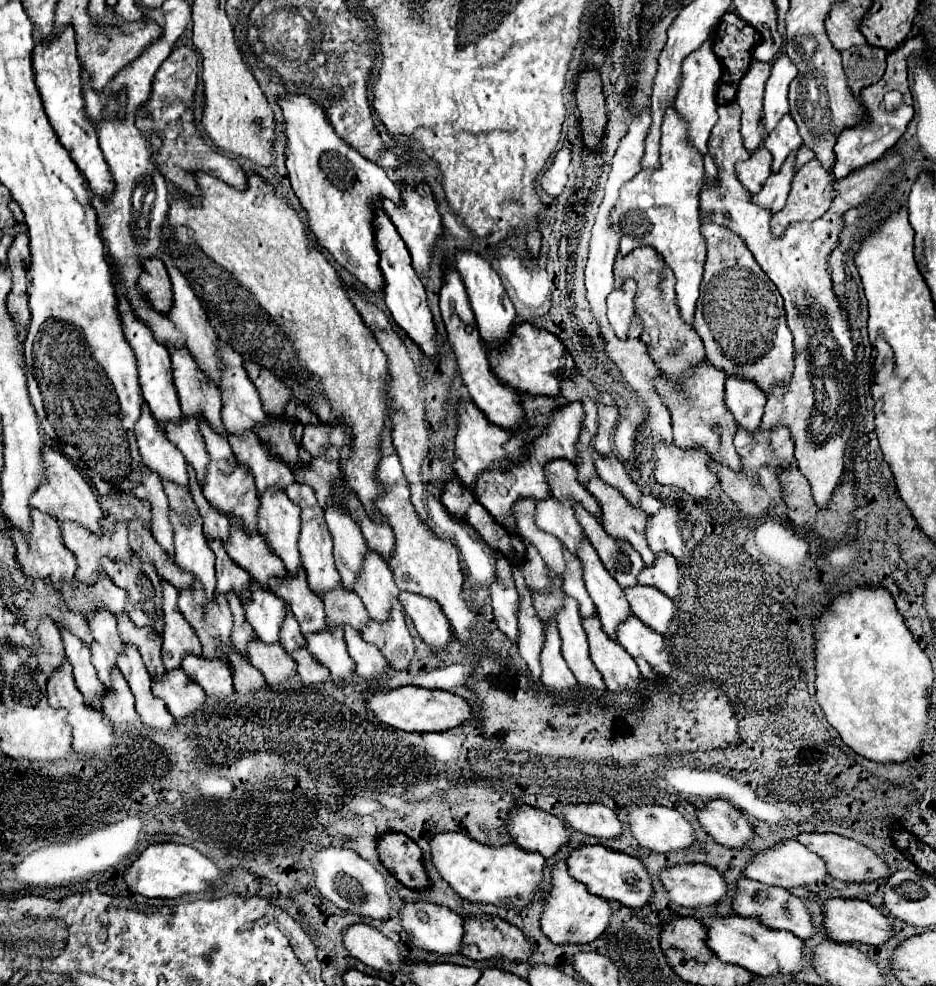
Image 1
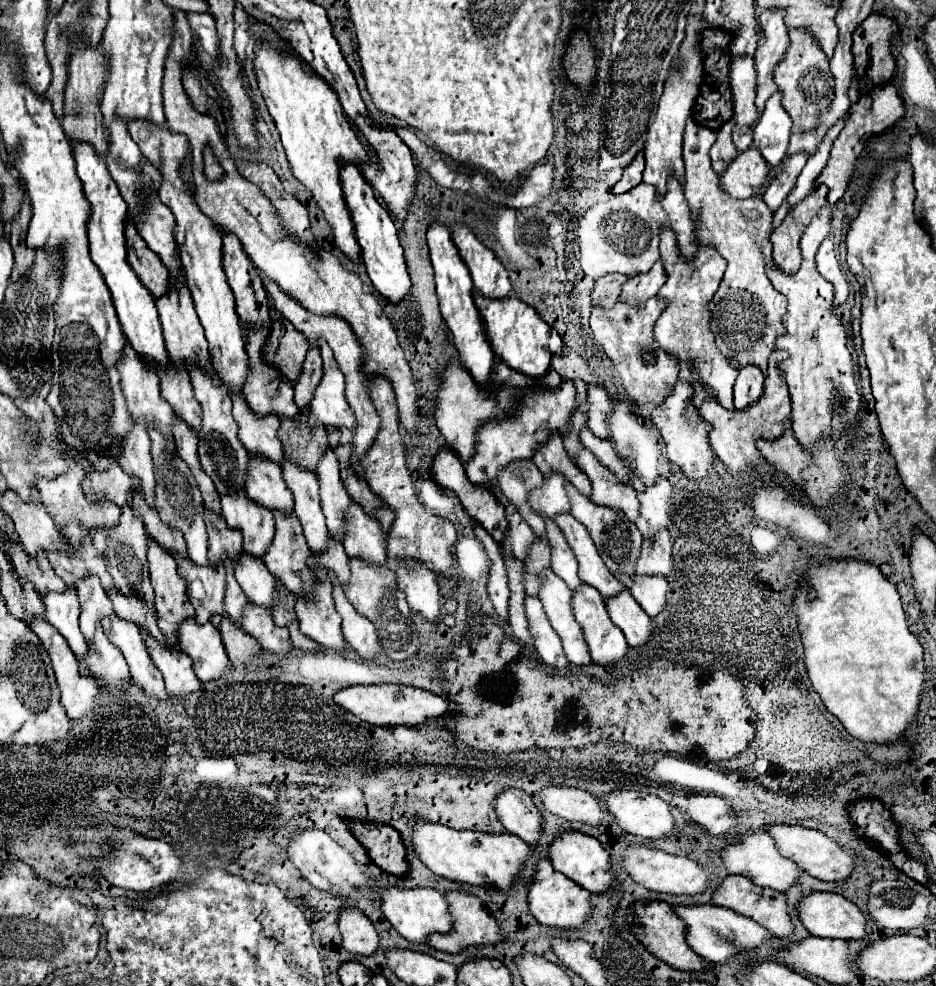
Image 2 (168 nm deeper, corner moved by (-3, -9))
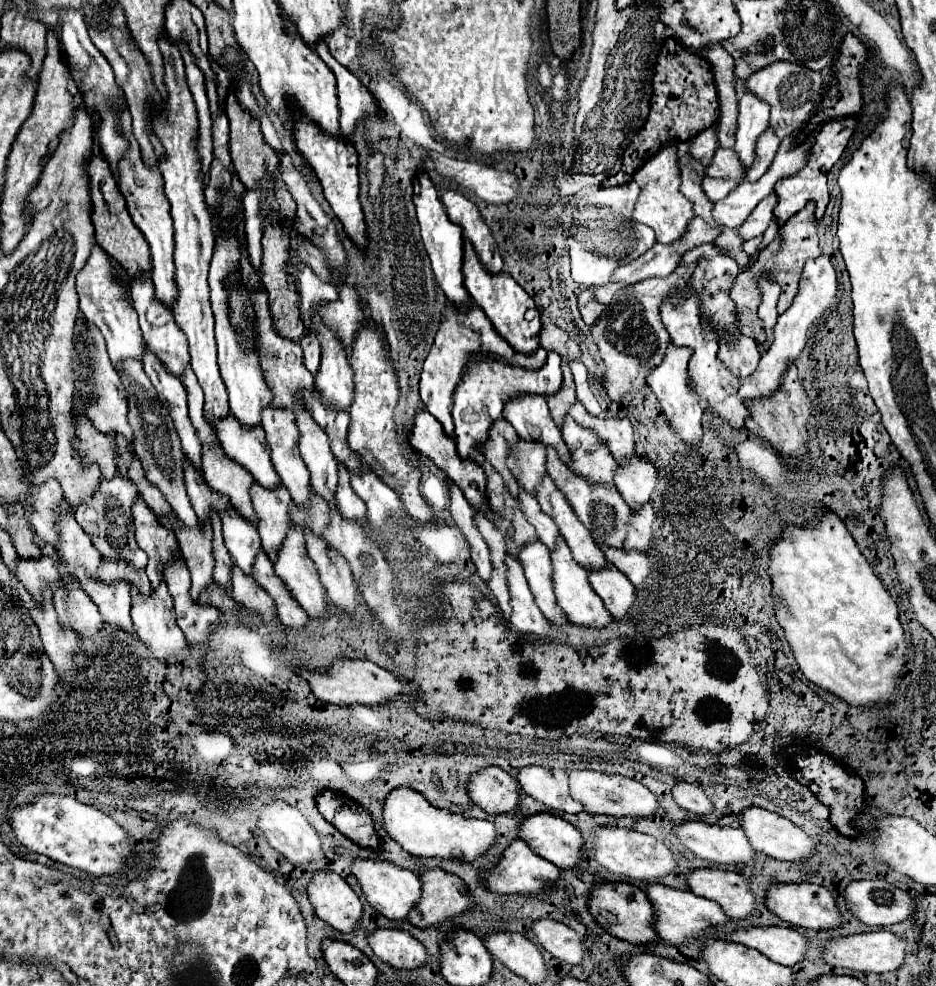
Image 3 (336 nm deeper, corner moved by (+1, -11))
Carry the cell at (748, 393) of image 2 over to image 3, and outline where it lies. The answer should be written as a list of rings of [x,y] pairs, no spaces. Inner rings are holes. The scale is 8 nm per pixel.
[[[738,335],[736,347],[728,347],[728,337],[720,337],[720,351],[718,359],[732,371],[736,377],[748,377],[756,371],[760,361],[760,353],[756,349],[754,339]]]

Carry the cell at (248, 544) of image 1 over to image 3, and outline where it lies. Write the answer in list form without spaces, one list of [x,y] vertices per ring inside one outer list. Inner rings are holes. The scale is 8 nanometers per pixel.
[[[190,365],[188,369],[184,371],[184,387],[188,391],[188,409],[190,409],[190,419],[192,419],[192,425],[202,441],[202,471],[204,471],[204,479],[208,483],[208,487],[214,491],[214,493],[220,493],[220,495],[226,495],[232,503],[232,507],[246,519],[250,521],[252,525],[258,525],[258,515],[252,507],[252,497],[250,497],[250,487],[254,483],[252,475],[248,475],[248,471],[244,471],[244,467],[240,467],[238,463],[234,463],[232,459],[228,459],[216,439],[216,435],[212,435],[212,427],[206,423],[204,419],[204,413],[202,413],[202,405],[204,405],[204,395],[202,395],[202,389],[196,381],[196,375],[192,373]]]

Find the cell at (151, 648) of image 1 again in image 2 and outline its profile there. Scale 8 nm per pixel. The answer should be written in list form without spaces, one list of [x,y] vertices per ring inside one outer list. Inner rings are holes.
[[[114,591],[110,593],[110,601],[114,605],[114,611],[118,611],[124,619],[136,621],[136,625],[140,625],[144,631],[154,633],[156,639],[164,639],[156,625],[156,611],[144,599],[138,595],[124,595],[120,591]]]

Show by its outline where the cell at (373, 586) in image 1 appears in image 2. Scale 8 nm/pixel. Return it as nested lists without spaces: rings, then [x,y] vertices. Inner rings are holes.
[[[350,499],[350,523],[344,533],[344,549],[350,557],[362,557],[370,563],[386,561],[386,545],[380,523],[370,517],[360,503]]]

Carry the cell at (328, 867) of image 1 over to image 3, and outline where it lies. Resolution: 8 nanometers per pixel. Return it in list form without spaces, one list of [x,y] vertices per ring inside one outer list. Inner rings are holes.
[[[286,803],[268,805],[260,813],[258,827],[264,831],[268,843],[294,865],[308,865],[308,863],[320,861],[320,857],[324,855],[322,847],[320,847],[320,835],[316,833],[316,829],[306,821],[306,817],[298,809],[294,809],[294,807],[286,805]]]

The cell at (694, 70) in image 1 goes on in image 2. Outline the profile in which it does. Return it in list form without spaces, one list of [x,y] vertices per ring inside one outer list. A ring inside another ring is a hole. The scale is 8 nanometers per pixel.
[[[690,117],[688,125],[686,125],[686,133],[684,133],[684,163],[686,163],[686,185],[684,185],[684,195],[686,195],[686,199],[688,199],[688,205],[692,207],[690,213],[694,213],[696,221],[700,223],[700,225],[698,225],[698,227],[700,227],[700,229],[698,229],[698,239],[700,239],[702,243],[706,243],[706,245],[712,245],[712,247],[714,247],[714,249],[716,249],[716,251],[728,261],[728,267],[726,267],[724,279],[722,279],[722,283],[720,283],[720,289],[716,291],[714,299],[710,301],[710,311],[712,311],[710,329],[716,333],[718,349],[720,349],[724,355],[728,355],[728,359],[732,361],[732,365],[736,365],[738,369],[742,369],[742,365],[750,365],[750,363],[754,363],[754,365],[760,365],[760,369],[764,369],[764,373],[766,373],[766,367],[768,367],[768,355],[774,351],[776,337],[780,337],[780,333],[784,333],[782,317],[784,317],[784,305],[786,305],[786,297],[784,297],[780,291],[776,291],[776,289],[772,287],[772,283],[770,283],[770,279],[768,279],[768,275],[766,275],[766,269],[774,265],[774,263],[772,263],[772,249],[770,249],[770,245],[768,245],[768,241],[770,241],[770,225],[772,225],[772,211],[764,205],[762,199],[752,197],[752,199],[744,199],[744,201],[740,201],[740,199],[728,197],[728,195],[718,187],[718,181],[720,181],[720,179],[718,179],[718,175],[714,173],[714,169],[712,169],[712,165],[710,165],[710,155],[708,155],[708,151],[710,151],[714,139],[716,139],[716,131],[712,131],[712,129],[704,129],[702,125],[696,125],[696,121],[692,121],[692,117]]]

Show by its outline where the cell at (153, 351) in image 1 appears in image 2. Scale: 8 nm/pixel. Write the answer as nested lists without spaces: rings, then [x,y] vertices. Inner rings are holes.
[[[74,143],[74,159],[76,159],[76,169],[78,177],[84,185],[84,195],[90,203],[90,219],[88,219],[88,239],[90,239],[90,257],[94,265],[100,269],[120,325],[128,341],[134,345],[134,349],[150,363],[150,365],[160,365],[164,367],[168,363],[168,353],[164,349],[164,339],[162,339],[162,329],[160,329],[160,319],[158,311],[154,307],[154,297],[152,293],[140,283],[136,273],[126,261],[126,249],[124,249],[124,221],[128,217],[128,207],[124,205],[124,199],[120,197],[120,191],[116,189],[116,183],[112,177],[108,177],[108,169],[102,161],[100,155],[90,145],[78,145]]]

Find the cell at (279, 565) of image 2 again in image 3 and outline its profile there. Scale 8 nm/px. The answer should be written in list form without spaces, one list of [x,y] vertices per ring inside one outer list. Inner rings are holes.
[[[254,483],[252,485],[252,505],[260,519],[258,531],[260,531],[260,539],[262,539],[262,549],[268,555],[268,559],[274,563],[278,559],[278,551],[292,525],[290,493],[286,491],[284,485],[280,485],[274,491],[270,491],[270,489],[264,491],[264,487]]]

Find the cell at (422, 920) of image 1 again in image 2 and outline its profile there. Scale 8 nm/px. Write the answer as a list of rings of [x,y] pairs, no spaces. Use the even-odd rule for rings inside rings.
[[[386,887],[382,891],[382,913],[402,937],[414,943],[424,943],[432,931],[448,933],[448,929],[452,929],[452,921],[448,915],[448,905],[444,901],[444,895],[428,887],[422,887],[422,889],[420,887],[418,889]]]

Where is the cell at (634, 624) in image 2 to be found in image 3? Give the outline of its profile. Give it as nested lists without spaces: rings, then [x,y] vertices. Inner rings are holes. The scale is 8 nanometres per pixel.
[[[610,563],[600,571],[590,571],[588,579],[596,595],[604,601],[604,607],[612,613],[612,617],[616,621],[626,619],[634,605],[632,583]]]

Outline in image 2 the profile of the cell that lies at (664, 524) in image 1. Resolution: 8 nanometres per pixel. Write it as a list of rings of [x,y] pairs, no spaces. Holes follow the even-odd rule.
[[[658,477],[654,485],[646,487],[644,491],[638,491],[640,515],[636,517],[636,525],[640,527],[644,537],[652,537],[656,529],[668,527],[670,505],[672,505],[670,491],[672,491],[672,485],[664,477]]]

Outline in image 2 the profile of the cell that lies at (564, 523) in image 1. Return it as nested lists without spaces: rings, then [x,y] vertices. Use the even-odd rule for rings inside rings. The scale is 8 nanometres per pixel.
[[[548,473],[542,485],[528,493],[528,501],[542,517],[554,519],[558,513],[570,511],[570,501],[564,493],[564,479],[560,473]]]

